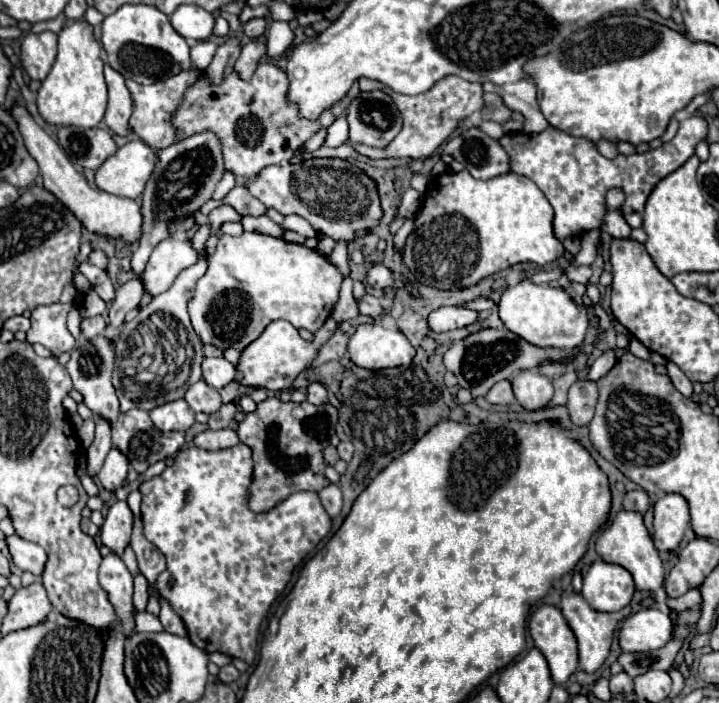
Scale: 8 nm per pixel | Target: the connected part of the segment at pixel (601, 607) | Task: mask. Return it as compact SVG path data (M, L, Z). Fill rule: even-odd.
M596 561L584 575L582 597L594 611L620 611L632 601L632 595L632 575L620 565Z

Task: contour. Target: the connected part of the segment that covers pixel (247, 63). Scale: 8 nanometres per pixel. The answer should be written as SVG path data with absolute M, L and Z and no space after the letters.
M250 41L248 45L244 45L236 65L234 65L234 71L238 73L240 79L248 81L254 71L256 71L256 65L260 63L260 59L266 55L266 43L262 41Z

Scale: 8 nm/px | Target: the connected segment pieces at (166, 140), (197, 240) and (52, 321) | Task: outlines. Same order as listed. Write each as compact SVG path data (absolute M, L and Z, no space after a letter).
M192 67L190 71L180 71L178 75L160 79L152 85L140 85L132 79L126 79L126 87L134 101L134 111L128 121L132 133L136 133L142 141L146 141L154 149L164 149L164 147L170 147L172 143L176 143L178 139L176 139L176 127L172 123L172 113L182 105L186 89L192 87L200 77L202 77L202 71Z
M202 223L200 225L200 229L194 233L194 237L192 237L192 245L198 249L198 251L202 251L202 247L204 247L204 243L206 243L206 239L210 237L210 225L208 223Z
M54 303L46 307L36 307L30 317L32 327L28 329L28 343L44 345L54 357L72 351L76 347L76 339L66 327L66 317L74 307L74 303Z

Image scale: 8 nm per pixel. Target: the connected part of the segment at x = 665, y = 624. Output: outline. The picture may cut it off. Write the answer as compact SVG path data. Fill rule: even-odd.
M650 607L630 615L620 629L618 643L624 653L642 653L664 647L672 637L672 619Z

